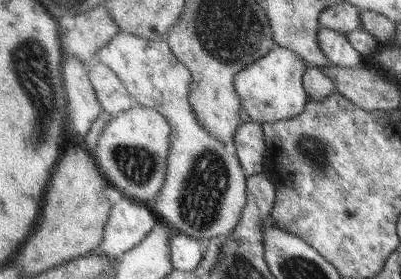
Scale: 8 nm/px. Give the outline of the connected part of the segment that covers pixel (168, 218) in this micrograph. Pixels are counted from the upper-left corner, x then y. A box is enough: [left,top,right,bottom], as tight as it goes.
[97,31,247,243]

